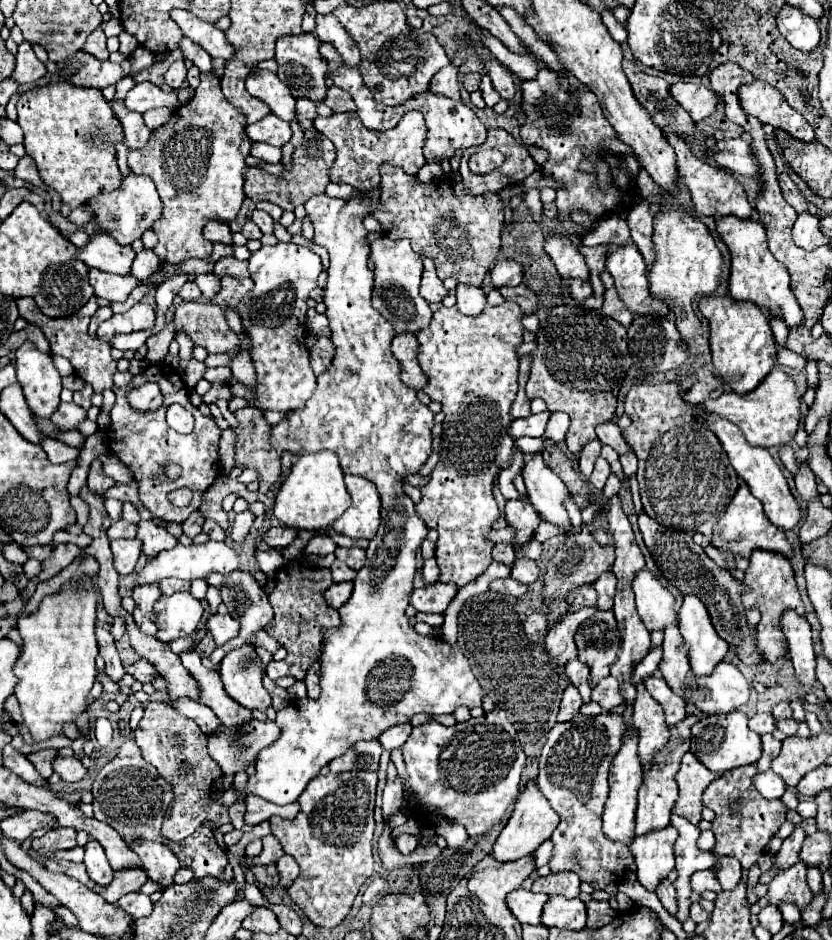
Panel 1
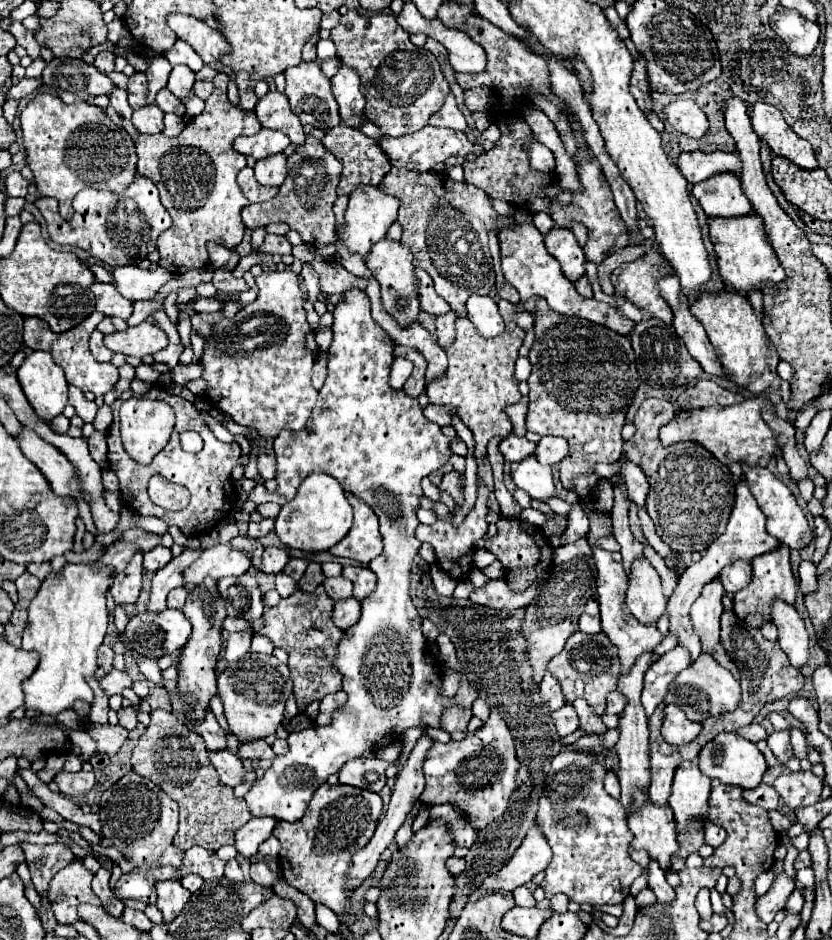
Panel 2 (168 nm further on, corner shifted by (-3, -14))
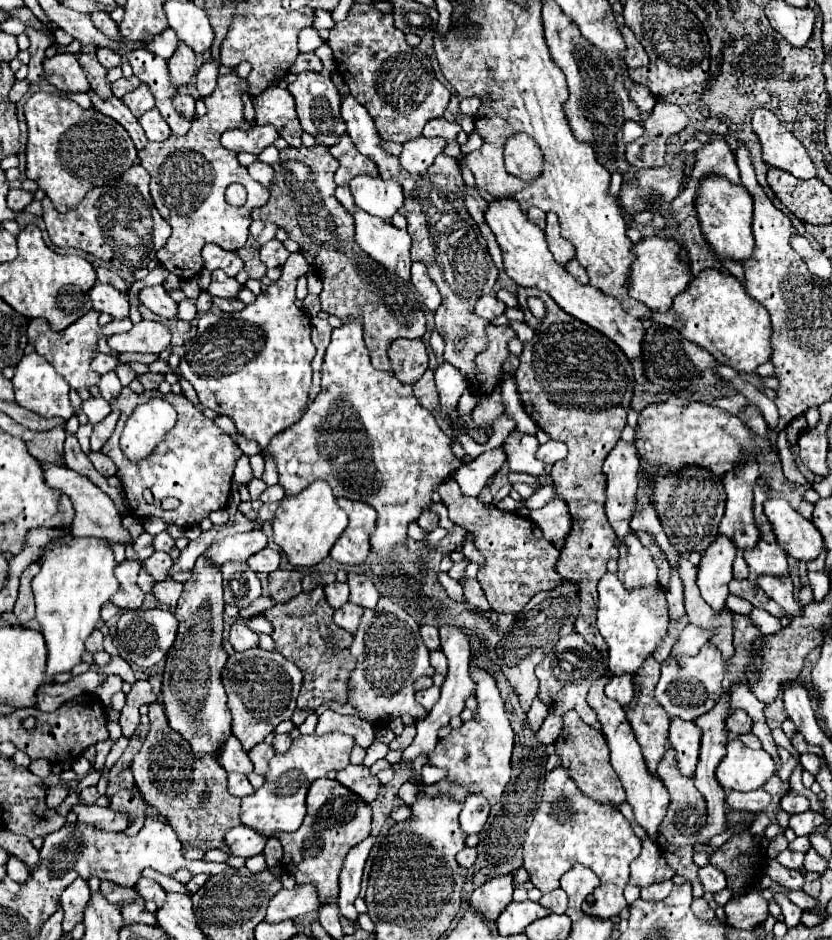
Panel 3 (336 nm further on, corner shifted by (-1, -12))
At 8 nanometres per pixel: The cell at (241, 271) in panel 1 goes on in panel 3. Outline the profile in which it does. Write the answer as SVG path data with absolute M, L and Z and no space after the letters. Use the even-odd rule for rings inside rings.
M215 270L211 274L211 286L207 288L207 292L219 298L235 298L241 288L243 284L239 284L235 278L229 278L223 270Z

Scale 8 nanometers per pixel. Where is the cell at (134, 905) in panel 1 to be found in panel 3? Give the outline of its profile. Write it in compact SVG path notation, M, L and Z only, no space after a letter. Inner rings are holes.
M125 904L121 908L125 922L141 922L141 924L155 924L155 916L145 910L145 906L139 904Z

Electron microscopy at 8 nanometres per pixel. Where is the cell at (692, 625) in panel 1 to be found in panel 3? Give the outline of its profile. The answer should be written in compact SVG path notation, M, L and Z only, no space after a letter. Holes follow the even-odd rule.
M719 536L703 554L697 574L697 586L701 590L703 600L715 610L715 614L725 610L725 602L729 596L727 584L733 580L733 558L737 548L725 536Z

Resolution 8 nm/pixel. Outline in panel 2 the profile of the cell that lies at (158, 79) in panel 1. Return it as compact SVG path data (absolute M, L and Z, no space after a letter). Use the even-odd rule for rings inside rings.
M135 72L127 80L127 94L129 94L129 106L133 110L137 110L137 108L141 108L145 104L145 96L147 96L147 80L145 80L145 74Z

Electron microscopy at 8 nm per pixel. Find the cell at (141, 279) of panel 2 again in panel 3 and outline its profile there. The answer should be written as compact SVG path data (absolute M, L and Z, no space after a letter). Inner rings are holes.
M157 284L157 286L145 286L137 292L137 298L143 306L147 306L151 312L155 312L161 318L175 318L177 316L177 302L169 296L169 292Z

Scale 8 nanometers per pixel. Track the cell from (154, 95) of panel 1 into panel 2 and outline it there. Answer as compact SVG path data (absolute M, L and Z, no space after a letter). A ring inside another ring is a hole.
M143 106L133 112L133 124L143 134L163 132L163 110L159 106Z

